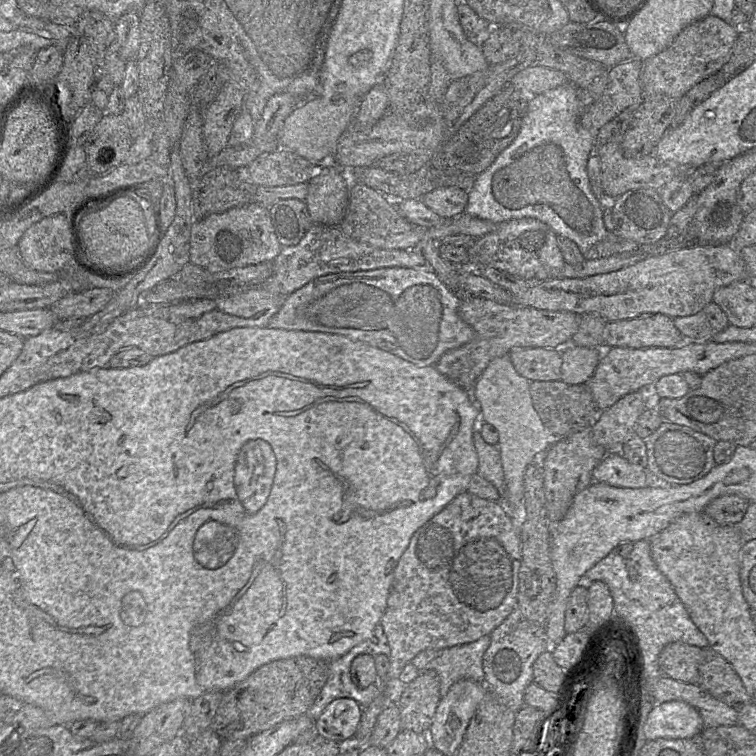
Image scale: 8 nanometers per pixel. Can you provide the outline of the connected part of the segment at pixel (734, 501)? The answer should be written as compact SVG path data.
M726 494L710 501L702 512L719 525L735 525L742 520L748 505L743 497Z

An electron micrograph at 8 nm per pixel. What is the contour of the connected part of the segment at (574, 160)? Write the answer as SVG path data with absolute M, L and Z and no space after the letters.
M570 83L529 99L516 138L485 171L476 175L474 186L468 191L464 213L494 223L522 218L537 219L548 225L558 236L573 241L583 255L595 244L613 235L605 227L603 207L592 191L587 173L587 161L594 151L595 132L581 126L579 118L583 109L580 90Z

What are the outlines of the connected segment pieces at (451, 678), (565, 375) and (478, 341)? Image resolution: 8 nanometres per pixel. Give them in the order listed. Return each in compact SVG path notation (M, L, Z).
M490 636L461 645L438 650L438 655L424 670L435 671L440 679L440 695L446 695L449 688L460 679L484 682L482 657L490 644Z
M574 346L561 353L561 380L567 384L584 384L594 374L603 350Z
M472 295L461 296L458 315L473 328L475 337L470 342L444 353L435 367L447 379L463 389L474 385L494 358L508 355L514 347L554 349L571 339L578 330L581 317L579 314L567 311L499 304Z

